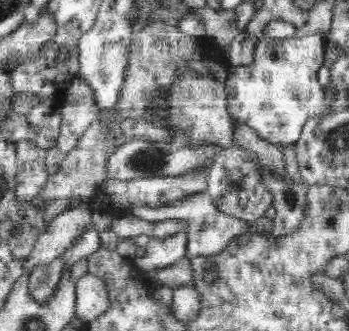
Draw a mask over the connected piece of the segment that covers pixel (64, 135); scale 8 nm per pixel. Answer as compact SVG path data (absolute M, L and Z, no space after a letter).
M80 77L62 92L64 102L59 108L61 128L56 147L66 154L72 150L85 130L98 120L101 108L94 90Z

